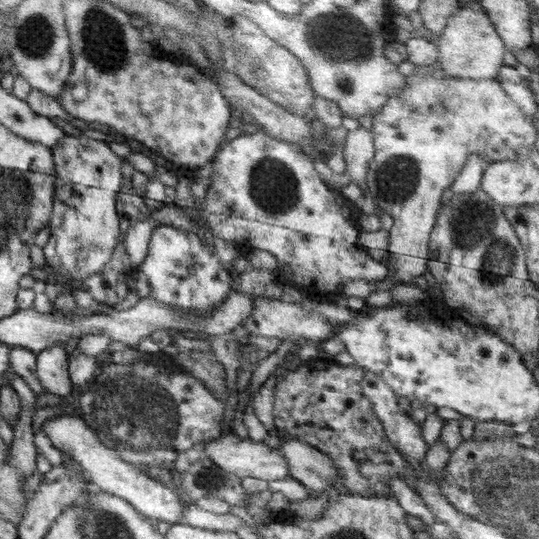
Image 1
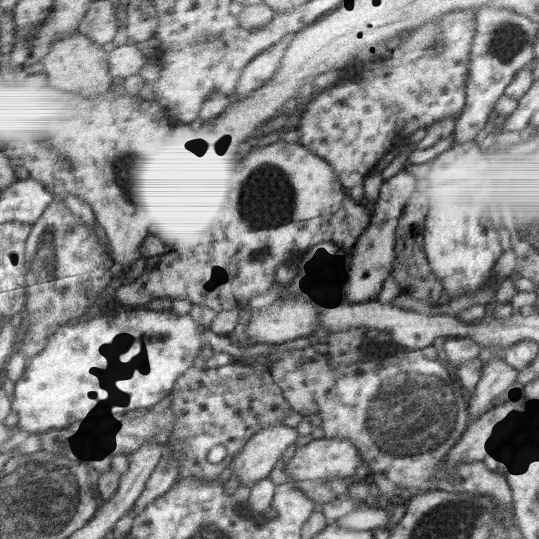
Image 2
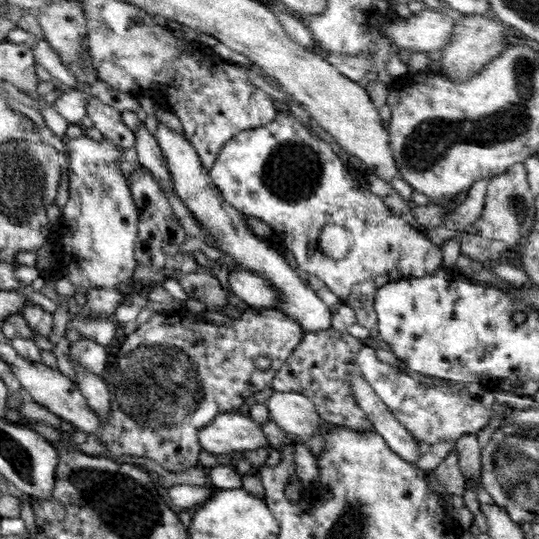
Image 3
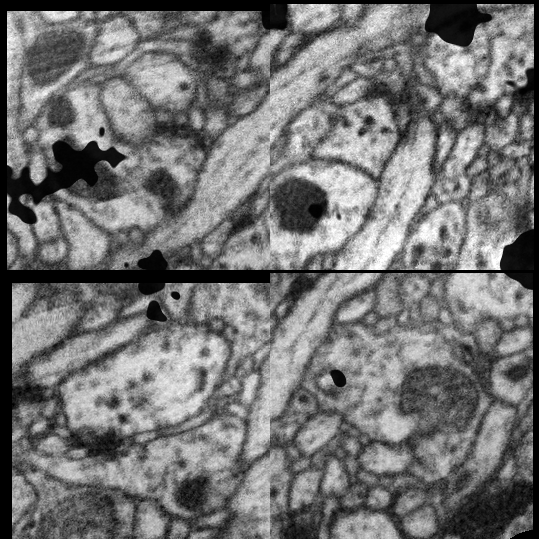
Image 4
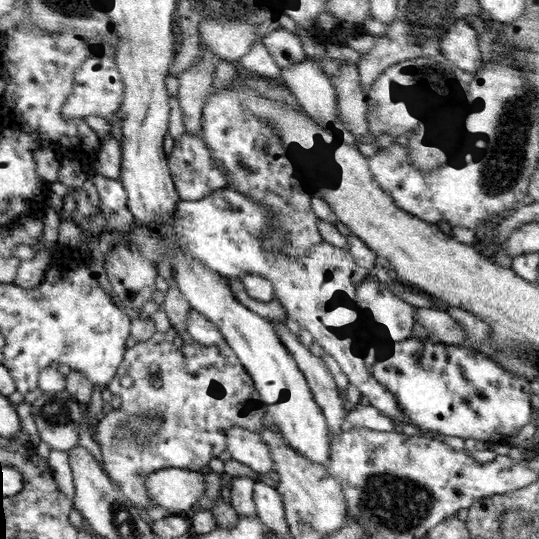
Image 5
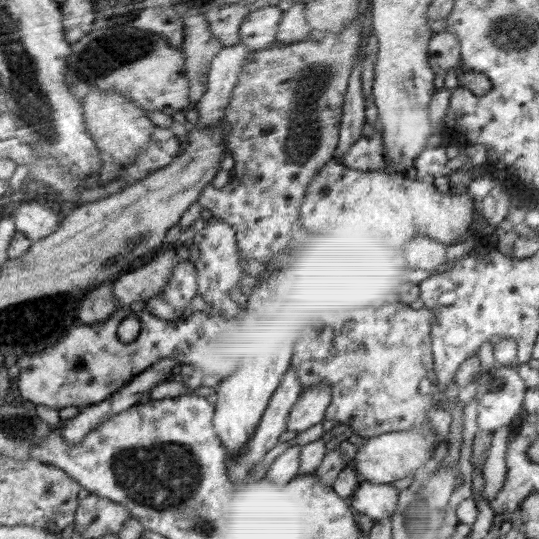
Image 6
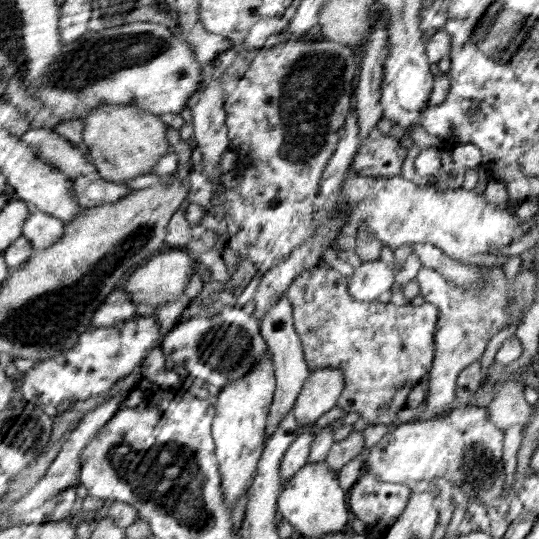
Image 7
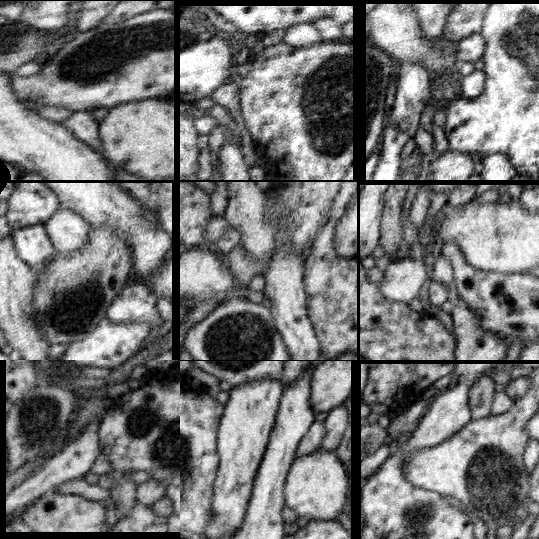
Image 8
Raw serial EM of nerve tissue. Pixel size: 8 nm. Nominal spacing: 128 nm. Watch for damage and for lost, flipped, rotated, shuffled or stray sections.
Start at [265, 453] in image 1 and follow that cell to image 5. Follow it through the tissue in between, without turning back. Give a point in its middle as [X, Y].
[176, 491]

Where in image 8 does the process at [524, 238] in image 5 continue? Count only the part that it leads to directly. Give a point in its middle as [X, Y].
[70, 232]

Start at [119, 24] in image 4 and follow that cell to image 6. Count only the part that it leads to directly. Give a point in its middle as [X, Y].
[78, 12]

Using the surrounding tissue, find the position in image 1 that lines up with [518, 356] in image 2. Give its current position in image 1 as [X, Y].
[27, 355]

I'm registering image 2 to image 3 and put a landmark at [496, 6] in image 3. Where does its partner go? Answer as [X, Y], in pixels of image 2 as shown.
[64, 38]

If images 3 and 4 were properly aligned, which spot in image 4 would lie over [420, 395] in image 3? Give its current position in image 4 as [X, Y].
[196, 444]

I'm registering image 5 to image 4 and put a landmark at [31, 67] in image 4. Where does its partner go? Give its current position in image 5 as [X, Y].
[538, 70]

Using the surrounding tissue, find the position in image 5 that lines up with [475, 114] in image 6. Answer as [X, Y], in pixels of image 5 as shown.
[70, 144]

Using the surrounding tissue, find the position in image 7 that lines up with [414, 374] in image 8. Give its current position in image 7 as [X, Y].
[396, 370]

